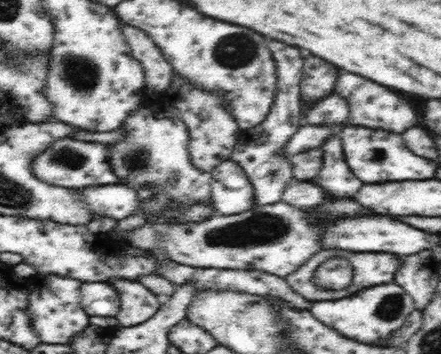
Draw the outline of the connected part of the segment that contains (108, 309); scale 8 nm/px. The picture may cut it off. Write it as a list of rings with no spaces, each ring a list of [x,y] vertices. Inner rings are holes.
[[[106,282],[81,283],[82,306],[86,314],[115,317],[120,311],[120,295]]]

